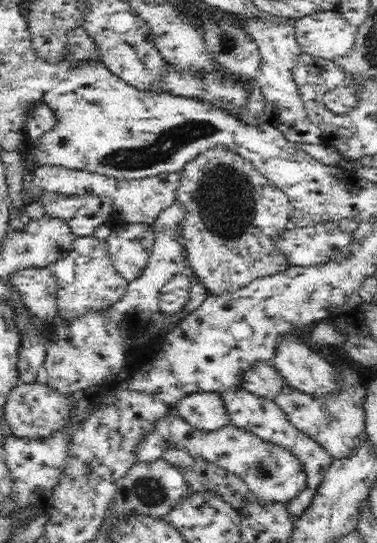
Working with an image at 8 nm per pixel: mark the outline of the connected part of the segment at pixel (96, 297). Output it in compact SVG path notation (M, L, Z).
M93 235L77 236L73 241L74 249L74 281L62 285L57 283L57 304L59 316L80 314L90 309L114 305L126 293L130 281L114 267L112 263L107 241L98 240Z

